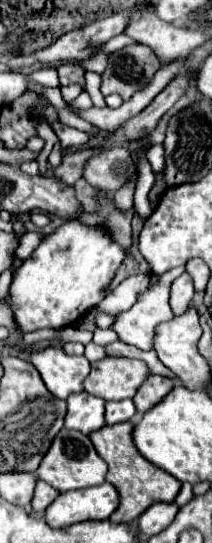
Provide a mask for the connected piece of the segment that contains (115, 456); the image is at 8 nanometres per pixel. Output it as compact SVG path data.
M125 421L125 423L117 423L117 425L105 425L101 427L101 431L95 431L91 437L95 451L101 455L101 459L109 465L109 473L107 473L107 481L117 489L119 493L119 509L113 511L113 515L109 517L109 521L113 523L131 523L135 521L151 503L155 501L173 501L175 495L181 489L181 483L165 473L163 469L159 469L157 465L153 465L151 461L147 461L133 445L133 423Z

